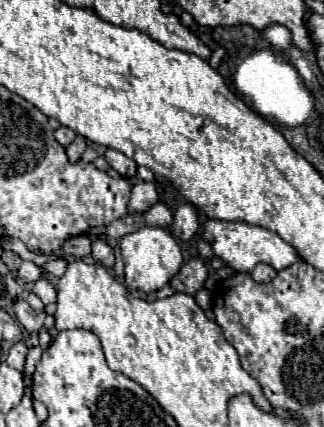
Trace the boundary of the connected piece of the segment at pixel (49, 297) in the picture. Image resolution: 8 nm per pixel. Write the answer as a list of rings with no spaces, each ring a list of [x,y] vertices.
[[[39,278],[37,284],[33,286],[33,292],[43,300],[45,306],[49,304],[55,304],[55,288],[49,284],[47,278]]]

